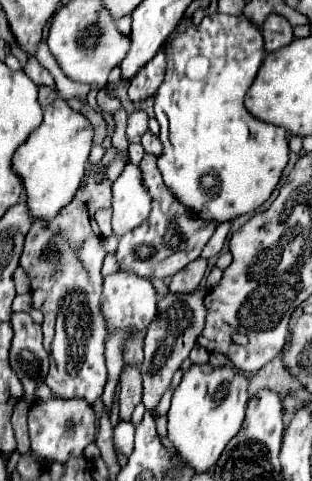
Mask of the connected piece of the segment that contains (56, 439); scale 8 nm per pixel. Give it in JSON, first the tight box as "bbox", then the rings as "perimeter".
{"bbox":[29,399,95,461],"perimeter":[[[81,399],[35,401],[29,409],[29,437],[33,453],[43,461],[67,461],[69,457],[83,455],[85,447],[95,441],[95,411],[93,405]]]}

